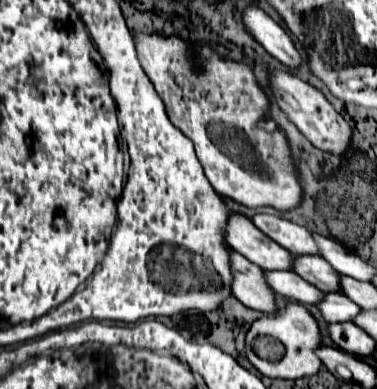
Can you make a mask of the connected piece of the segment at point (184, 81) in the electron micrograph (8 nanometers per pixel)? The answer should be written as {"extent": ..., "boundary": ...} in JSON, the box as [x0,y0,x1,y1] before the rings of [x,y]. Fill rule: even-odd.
{"extent":[135,36,301,210],"boundary":[[[137,36],[135,46],[145,74],[149,76],[149,80],[155,86],[155,92],[161,96],[165,104],[169,120],[195,144],[195,154],[205,170],[205,176],[219,194],[229,196],[231,200],[247,208],[273,206],[277,210],[289,210],[299,206],[301,186],[297,184],[287,138],[267,116],[267,96],[255,84],[249,66],[225,62],[211,48],[203,48],[201,56],[205,62],[205,70],[193,72],[187,56],[189,48],[183,40],[161,40],[161,36]]]}

